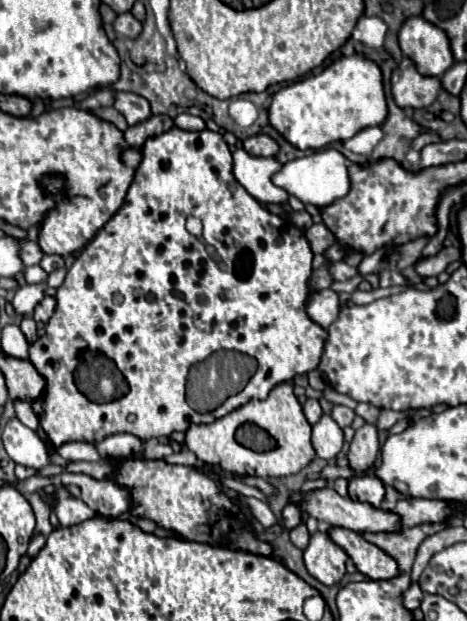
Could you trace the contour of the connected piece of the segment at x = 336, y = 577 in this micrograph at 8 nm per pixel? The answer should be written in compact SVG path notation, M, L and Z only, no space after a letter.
M316 532L310 536L310 544L304 550L304 562L310 576L326 586L338 584L344 576L344 564L348 554L330 538L328 532Z

